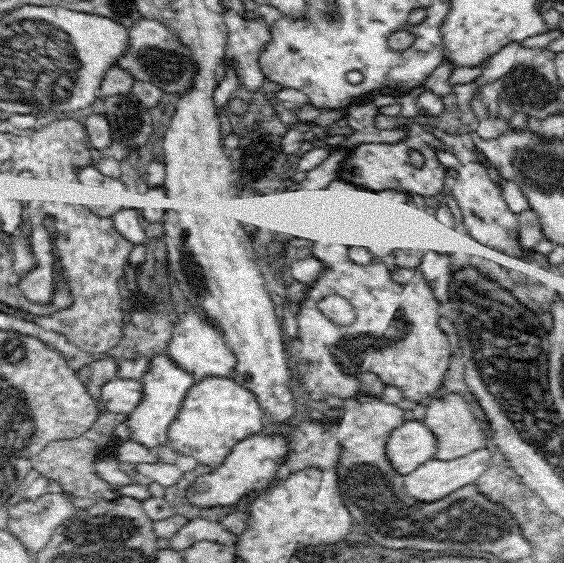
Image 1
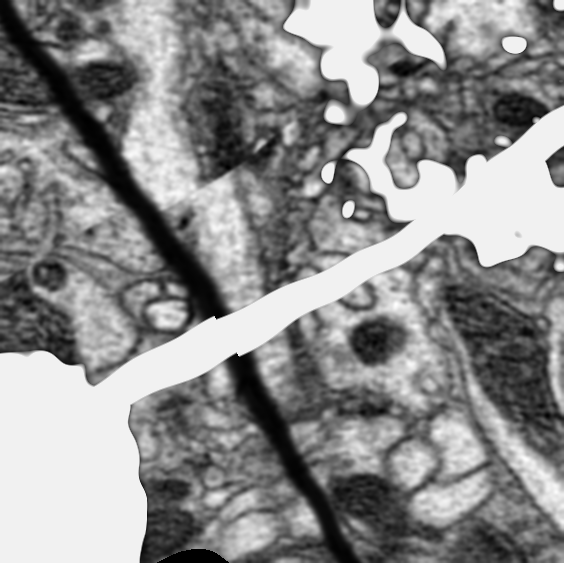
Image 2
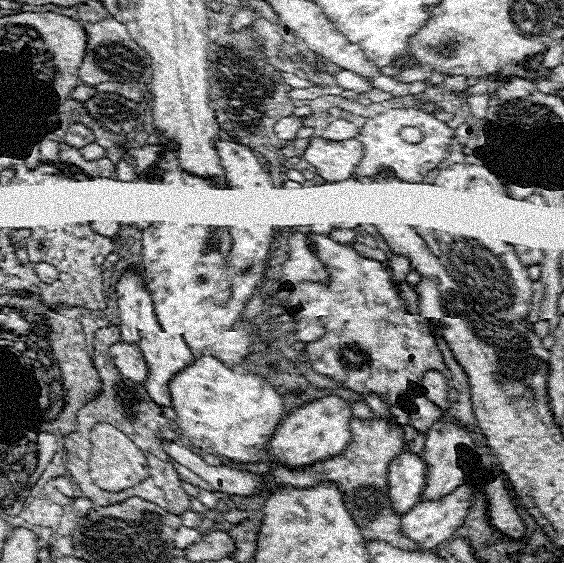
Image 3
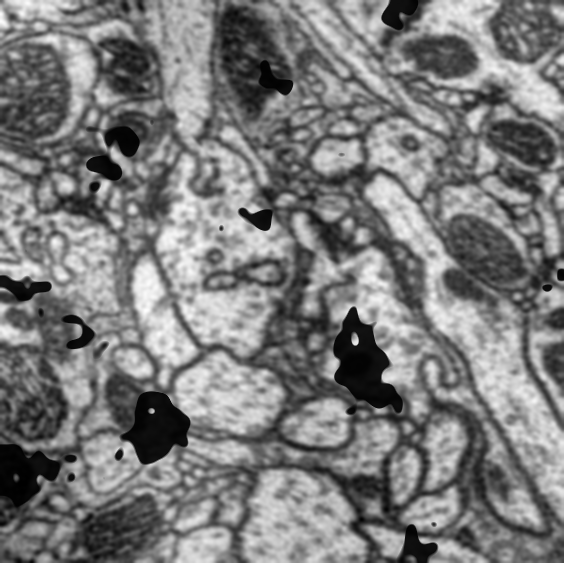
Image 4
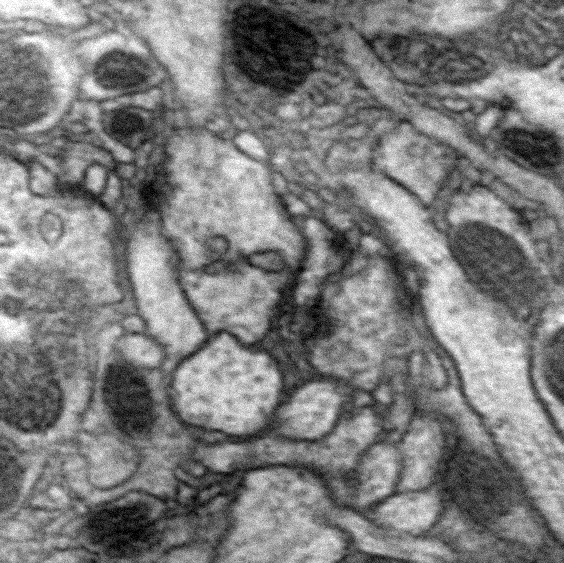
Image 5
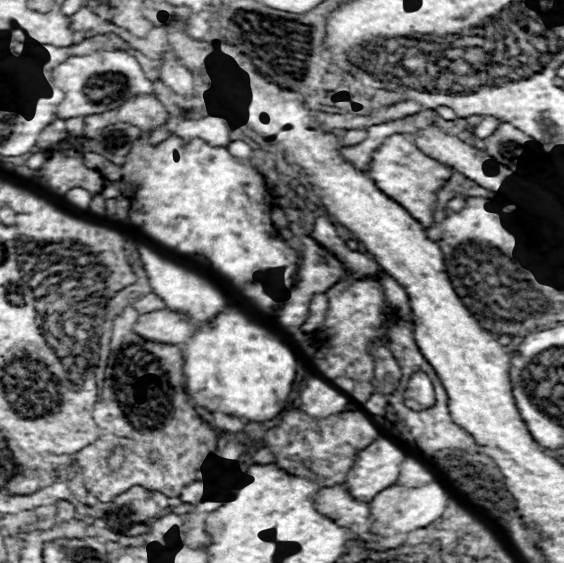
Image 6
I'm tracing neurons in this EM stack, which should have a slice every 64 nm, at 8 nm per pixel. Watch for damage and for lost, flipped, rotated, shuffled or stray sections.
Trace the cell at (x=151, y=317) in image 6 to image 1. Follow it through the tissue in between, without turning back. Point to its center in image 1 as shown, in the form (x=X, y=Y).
(x=123, y=395)

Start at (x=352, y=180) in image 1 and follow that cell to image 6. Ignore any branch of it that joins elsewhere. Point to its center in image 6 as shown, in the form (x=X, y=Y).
(x=399, y=167)

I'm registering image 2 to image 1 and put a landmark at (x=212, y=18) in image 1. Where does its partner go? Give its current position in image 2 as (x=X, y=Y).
(x=164, y=21)

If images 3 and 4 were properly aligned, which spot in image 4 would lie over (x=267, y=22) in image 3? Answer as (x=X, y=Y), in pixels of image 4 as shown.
(x=275, y=8)

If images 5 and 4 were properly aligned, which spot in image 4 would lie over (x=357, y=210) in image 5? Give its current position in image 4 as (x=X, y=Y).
(x=351, y=200)

